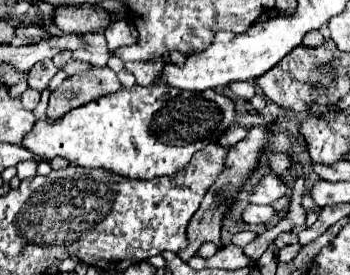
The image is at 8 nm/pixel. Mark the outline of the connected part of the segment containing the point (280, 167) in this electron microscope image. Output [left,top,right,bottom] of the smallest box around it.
[270,151,292,175]

